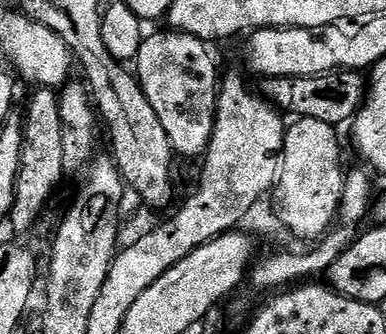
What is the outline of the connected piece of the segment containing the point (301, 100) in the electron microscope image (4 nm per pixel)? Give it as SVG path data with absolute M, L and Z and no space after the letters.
M339 69L337 73L321 73L307 77L271 77L261 82L260 92L275 109L283 114L295 113L295 118L320 119L335 127L349 122L366 100L368 81L361 72Z

